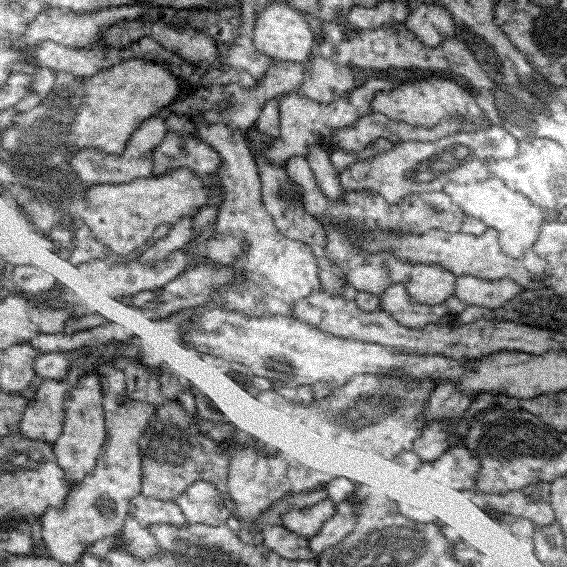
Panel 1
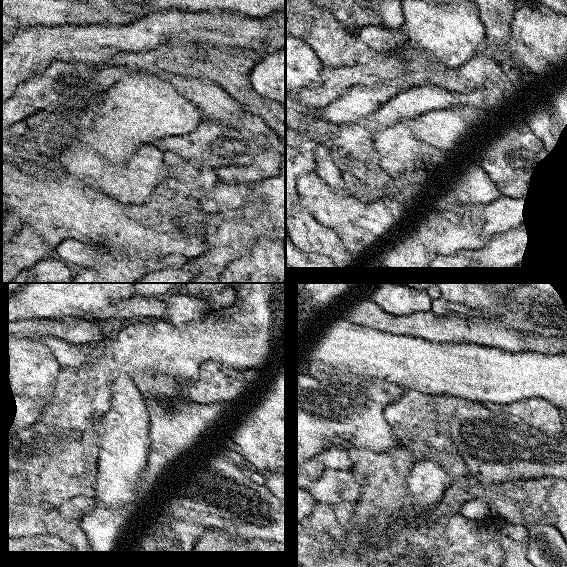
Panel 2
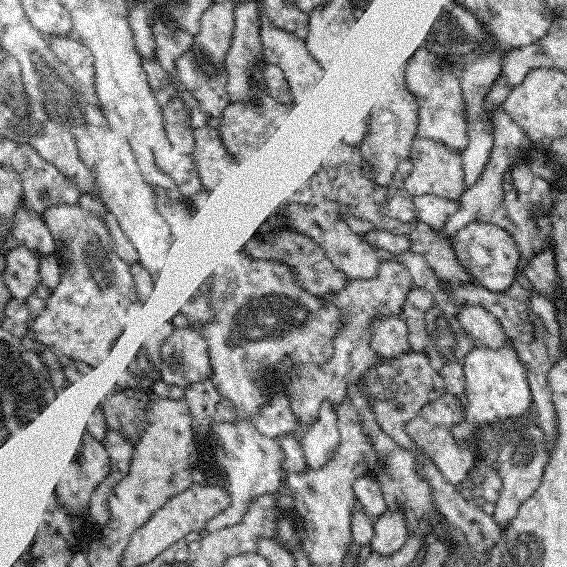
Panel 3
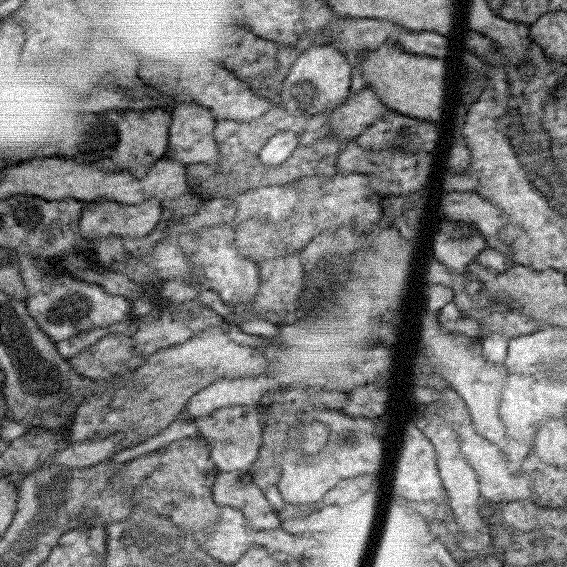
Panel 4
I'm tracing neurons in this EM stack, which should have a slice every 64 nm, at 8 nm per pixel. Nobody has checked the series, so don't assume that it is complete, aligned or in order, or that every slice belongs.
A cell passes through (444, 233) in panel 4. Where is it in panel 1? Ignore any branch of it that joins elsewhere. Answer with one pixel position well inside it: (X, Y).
(63, 237)

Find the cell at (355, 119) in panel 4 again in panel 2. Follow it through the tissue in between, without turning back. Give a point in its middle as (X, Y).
(210, 101)

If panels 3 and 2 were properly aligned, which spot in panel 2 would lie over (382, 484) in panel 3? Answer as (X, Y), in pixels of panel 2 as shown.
(88, 239)

